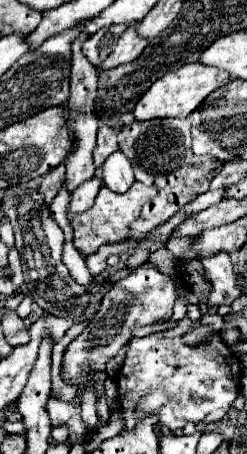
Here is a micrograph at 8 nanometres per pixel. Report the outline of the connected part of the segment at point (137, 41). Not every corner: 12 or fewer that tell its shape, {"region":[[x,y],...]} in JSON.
{"region":[[130,26],[100,68],[110,70],[136,60],[148,40]]}

